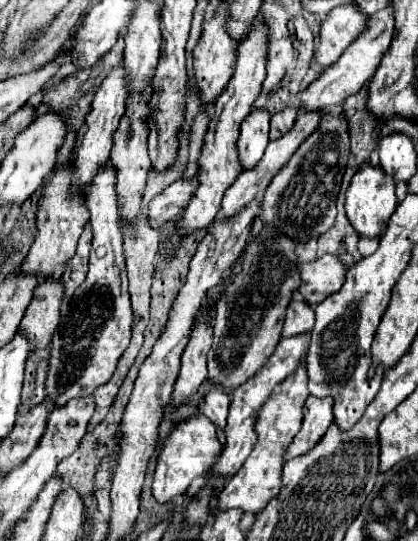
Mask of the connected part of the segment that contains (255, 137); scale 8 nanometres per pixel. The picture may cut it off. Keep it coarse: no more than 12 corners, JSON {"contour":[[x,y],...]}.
{"contour":[[252,109],[242,121],[238,153],[252,169],[268,145],[270,113]]}

